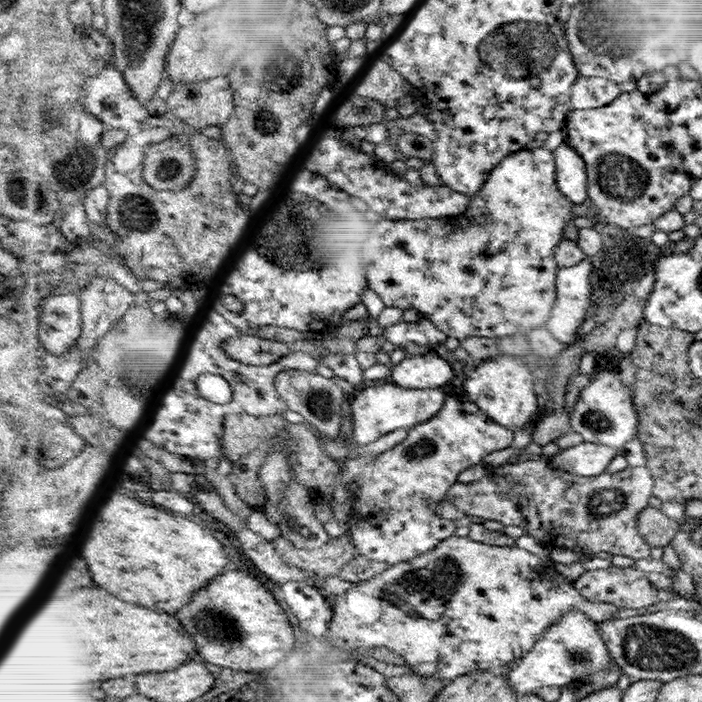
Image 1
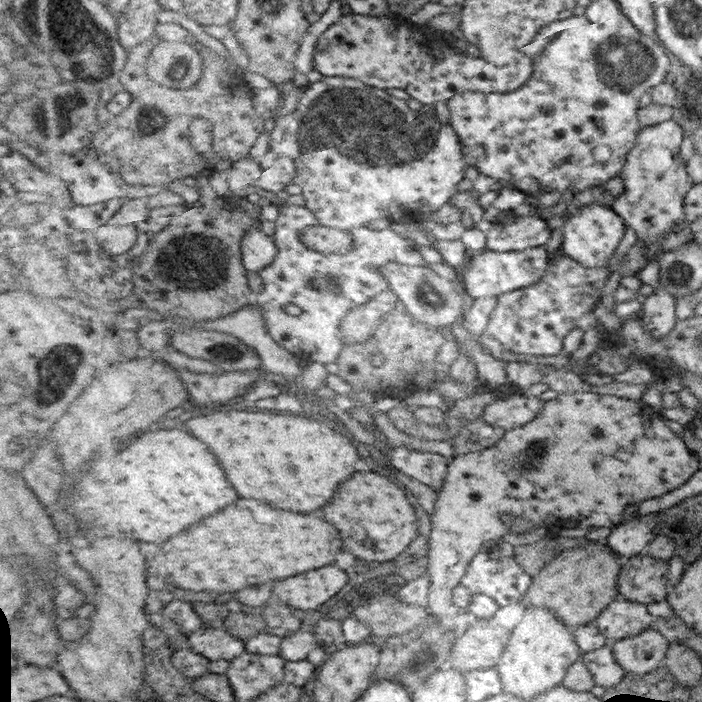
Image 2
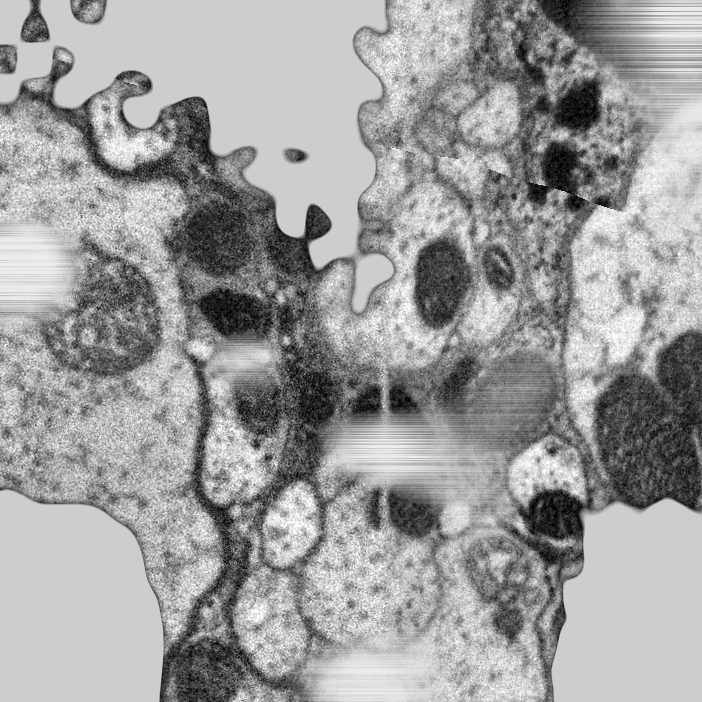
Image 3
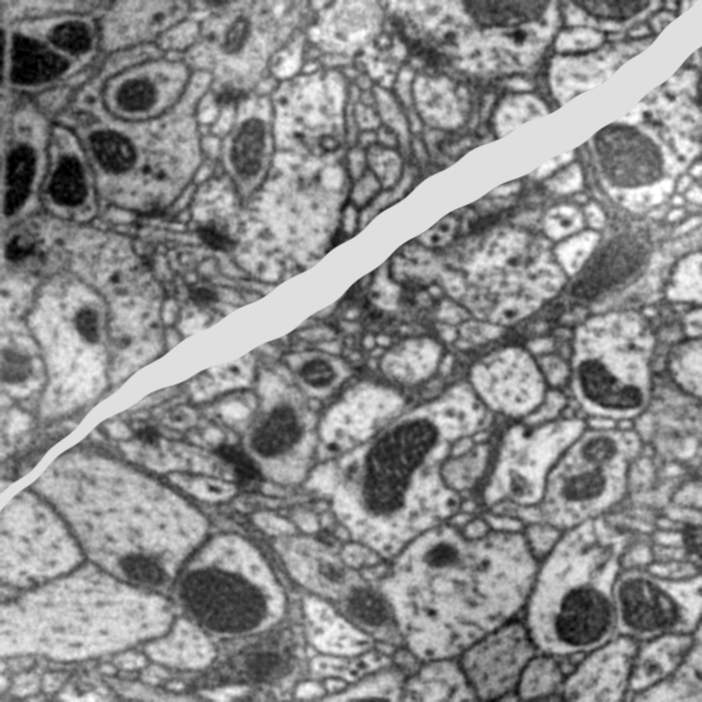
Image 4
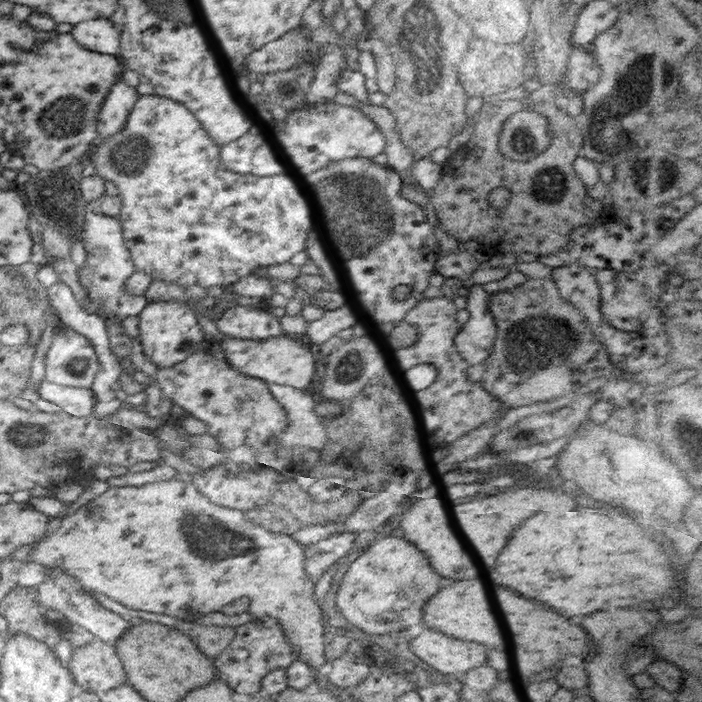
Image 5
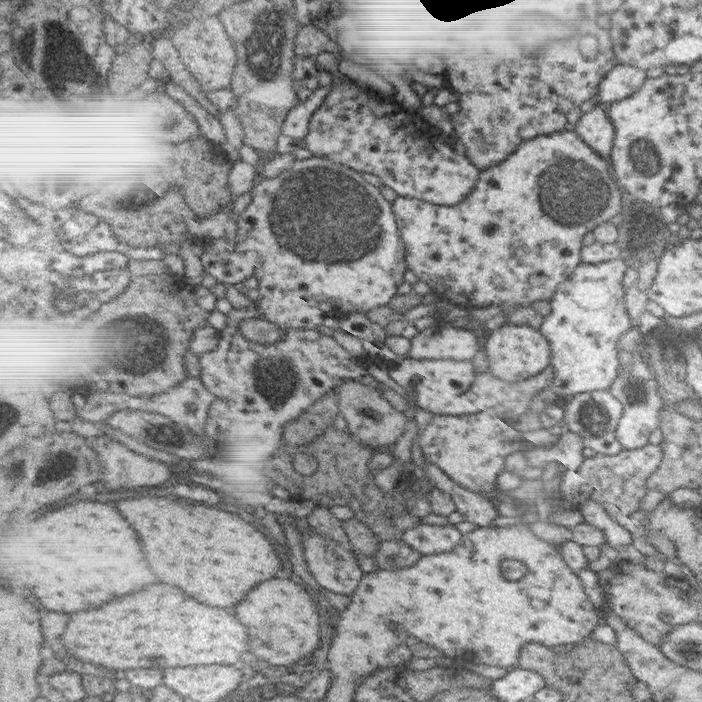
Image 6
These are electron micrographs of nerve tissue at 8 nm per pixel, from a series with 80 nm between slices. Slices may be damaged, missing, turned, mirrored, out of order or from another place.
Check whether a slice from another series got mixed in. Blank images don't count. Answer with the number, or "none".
3

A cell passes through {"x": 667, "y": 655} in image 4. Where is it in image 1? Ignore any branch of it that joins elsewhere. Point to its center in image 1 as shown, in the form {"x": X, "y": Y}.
{"x": 642, "y": 696}

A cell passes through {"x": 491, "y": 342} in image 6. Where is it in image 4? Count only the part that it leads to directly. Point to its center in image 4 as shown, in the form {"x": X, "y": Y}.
{"x": 508, "y": 380}

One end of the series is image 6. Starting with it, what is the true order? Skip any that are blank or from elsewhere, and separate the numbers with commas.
6, 2, 5, 1, 4

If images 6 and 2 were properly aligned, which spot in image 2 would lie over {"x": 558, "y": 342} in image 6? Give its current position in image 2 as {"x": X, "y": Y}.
{"x": 632, "y": 211}

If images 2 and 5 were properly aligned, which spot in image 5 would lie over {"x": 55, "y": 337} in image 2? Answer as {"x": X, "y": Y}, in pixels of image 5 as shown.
{"x": 694, "y": 409}

